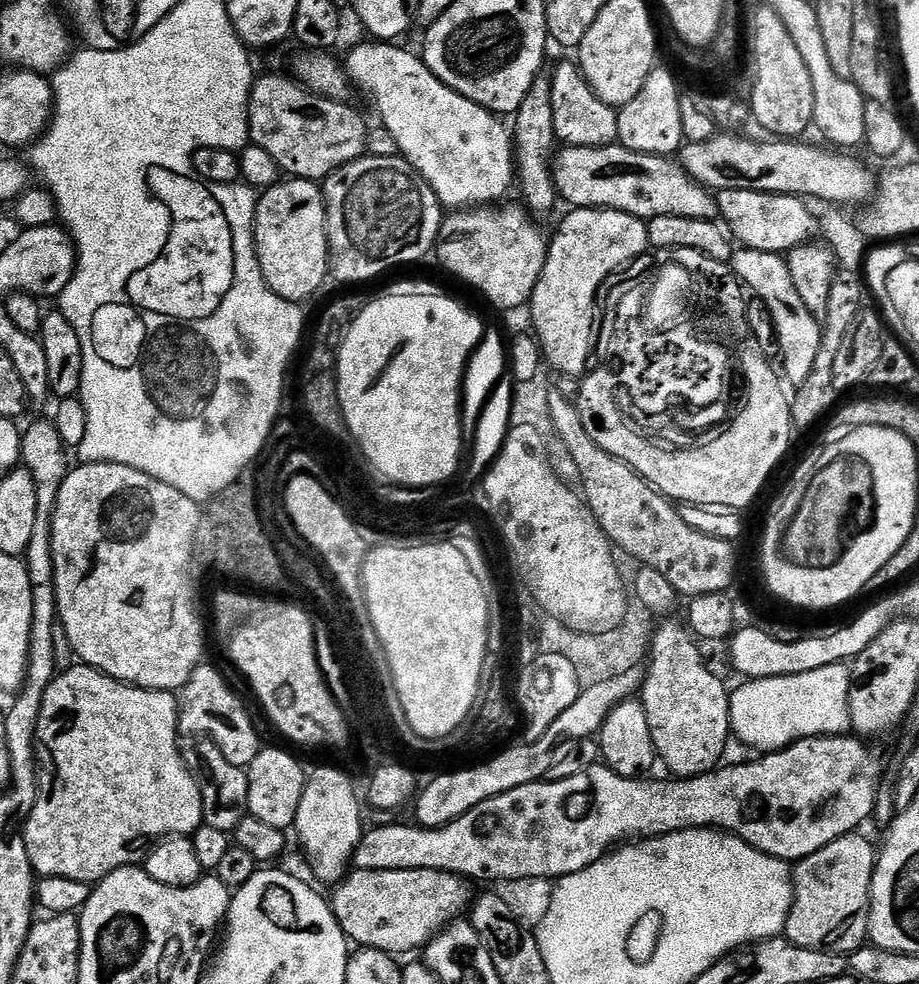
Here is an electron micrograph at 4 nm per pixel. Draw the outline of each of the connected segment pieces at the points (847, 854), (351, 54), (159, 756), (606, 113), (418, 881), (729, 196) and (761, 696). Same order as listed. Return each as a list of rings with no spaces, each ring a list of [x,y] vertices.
[[[861,834],[843,836],[830,846],[795,865],[792,877],[792,909],[788,915],[786,939],[810,950],[851,954],[868,940],[868,905],[877,849]]]
[[[368,42],[372,44],[356,44],[348,52],[348,57],[343,57],[342,67],[348,73],[349,81],[376,107],[376,116],[379,127],[384,128],[389,132],[391,138],[397,143],[397,150],[403,159],[407,160],[412,168],[421,178],[430,186],[430,190],[434,190],[434,194],[438,197],[441,205],[448,210],[467,210],[473,206],[492,206],[497,202],[503,201],[504,195],[508,192],[508,187],[513,187],[514,184],[514,136],[508,128],[503,124],[501,117],[497,113],[488,111],[487,108],[480,104],[475,104],[474,101],[468,100],[462,94],[458,94],[453,88],[447,88],[438,77],[429,70],[423,59],[419,55],[416,56],[412,52],[407,52],[404,48],[396,48],[392,42]]]
[[[76,662],[73,665],[73,668],[68,668],[65,672],[63,669],[52,679],[46,690],[46,698],[42,698],[42,714],[38,718],[36,743],[42,749],[43,755],[45,752],[52,759],[52,768],[39,769],[36,801],[24,827],[24,841],[32,867],[41,877],[57,876],[92,886],[114,870],[139,865],[150,842],[159,842],[169,836],[191,837],[192,833],[204,824],[204,811],[198,782],[186,766],[181,745],[176,745],[176,736],[178,737],[180,732],[180,706],[177,697],[170,692],[152,692],[149,688],[123,684],[121,680],[110,678],[105,672],[99,672],[97,668],[91,668],[88,664]]]
[[[575,63],[560,64],[550,75],[550,106],[553,110],[554,130],[561,145],[573,148],[601,148],[617,143],[617,109],[602,102],[586,82]]]
[[[356,868],[331,889],[330,903],[338,926],[353,945],[397,954],[423,949],[443,928],[461,919],[474,900],[471,886],[453,872]]]
[[[722,190],[715,193],[714,201],[719,219],[726,225],[731,239],[750,250],[787,254],[799,244],[811,241],[815,237],[812,235],[818,232],[814,215],[810,214],[807,203],[798,196],[754,190]]]
[[[841,662],[822,666],[818,670],[806,670],[806,674],[747,679],[741,688],[732,688],[728,698],[730,732],[748,748],[757,748],[757,753],[767,754],[791,748],[797,740],[809,740],[815,736],[842,736],[850,728],[850,686],[852,669]]]

